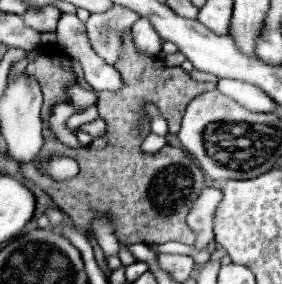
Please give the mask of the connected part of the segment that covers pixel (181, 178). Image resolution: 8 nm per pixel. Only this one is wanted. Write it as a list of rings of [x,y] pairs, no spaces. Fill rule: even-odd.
[[[129,28],[123,32],[121,56],[115,62],[115,68],[123,76],[125,86],[119,92],[119,96],[115,96],[115,144],[109,144],[109,154],[89,156],[89,146],[69,148],[61,142],[47,140],[45,148],[41,150],[41,158],[43,160],[51,160],[55,156],[73,158],[79,164],[79,174],[69,180],[53,180],[51,176],[43,174],[35,162],[21,168],[21,172],[27,180],[35,182],[43,192],[51,196],[57,208],[73,220],[77,230],[89,230],[91,220],[97,214],[105,214],[115,222],[117,226],[115,234],[123,244],[143,242],[151,246],[169,240],[193,244],[195,234],[191,228],[187,228],[185,216],[187,200],[195,198],[197,192],[201,190],[199,166],[181,148],[163,146],[155,154],[145,154],[139,144],[145,140],[145,134],[151,132],[149,126],[151,120],[145,114],[145,104],[157,106],[161,114],[171,114],[169,110],[183,112],[181,108],[187,108],[187,104],[197,94],[207,92],[211,84],[195,82],[181,66],[175,68],[163,66],[161,58],[137,56]],[[169,100],[181,104],[173,106],[169,104]]]

